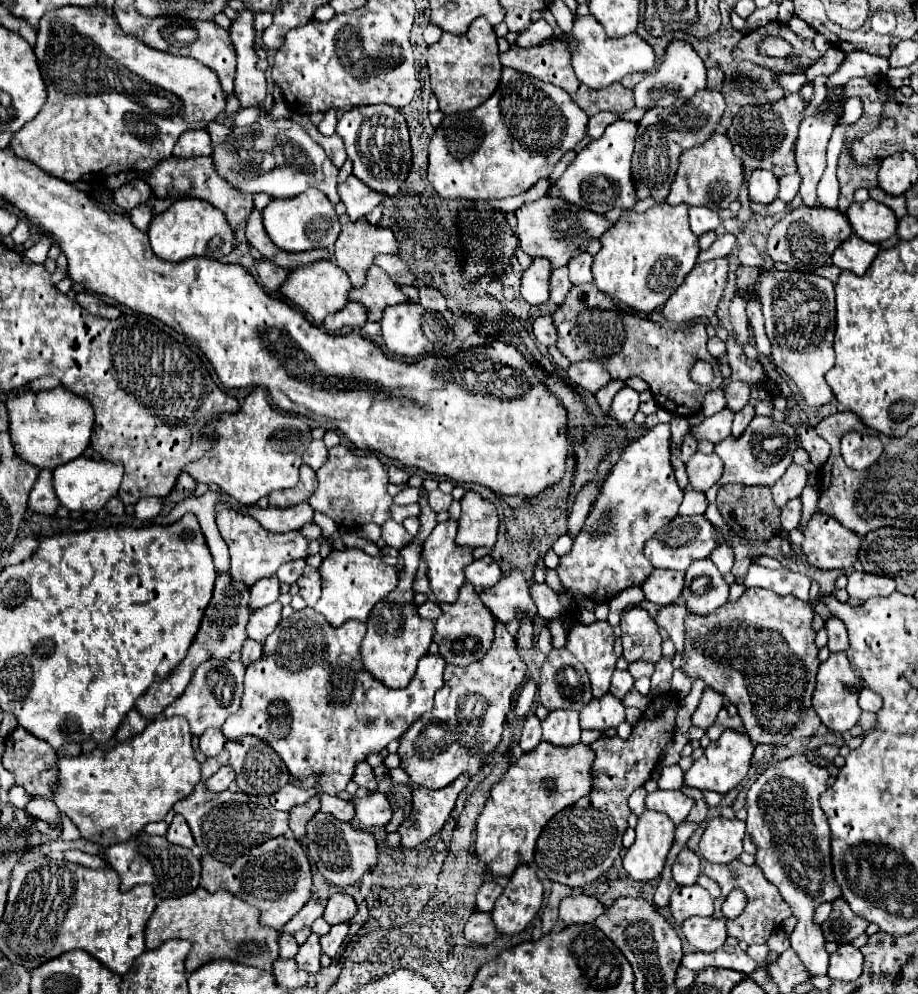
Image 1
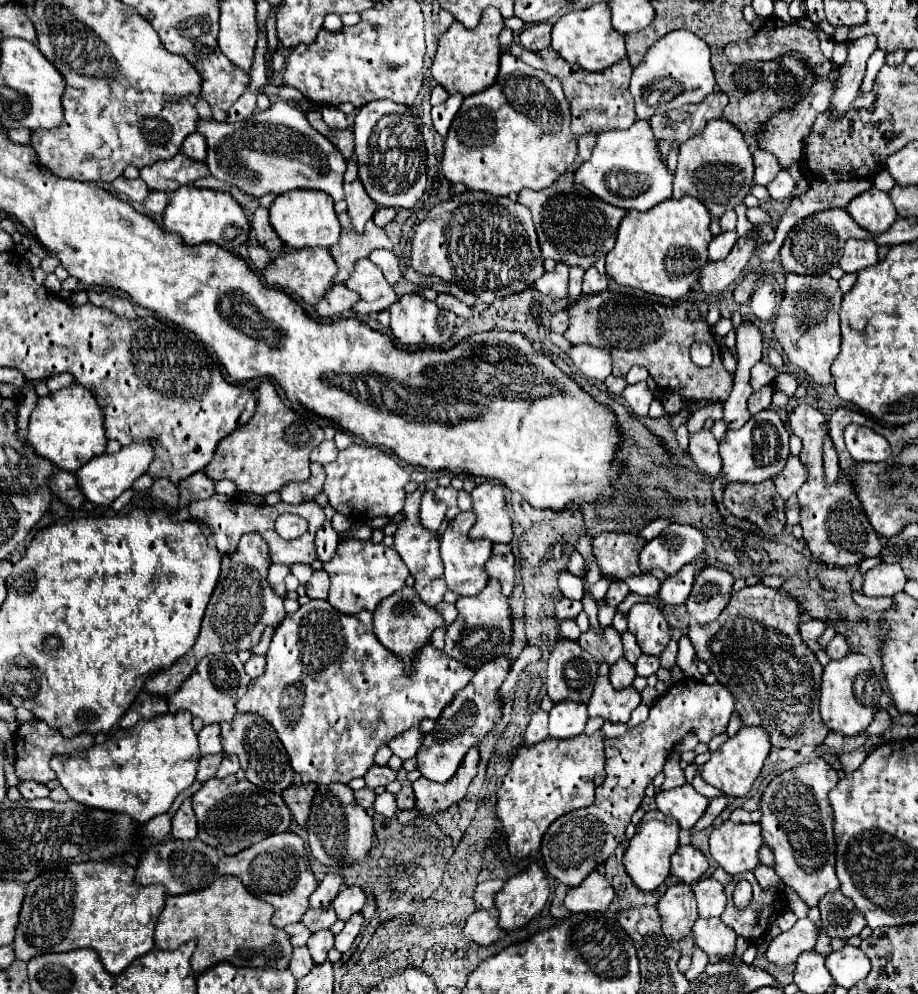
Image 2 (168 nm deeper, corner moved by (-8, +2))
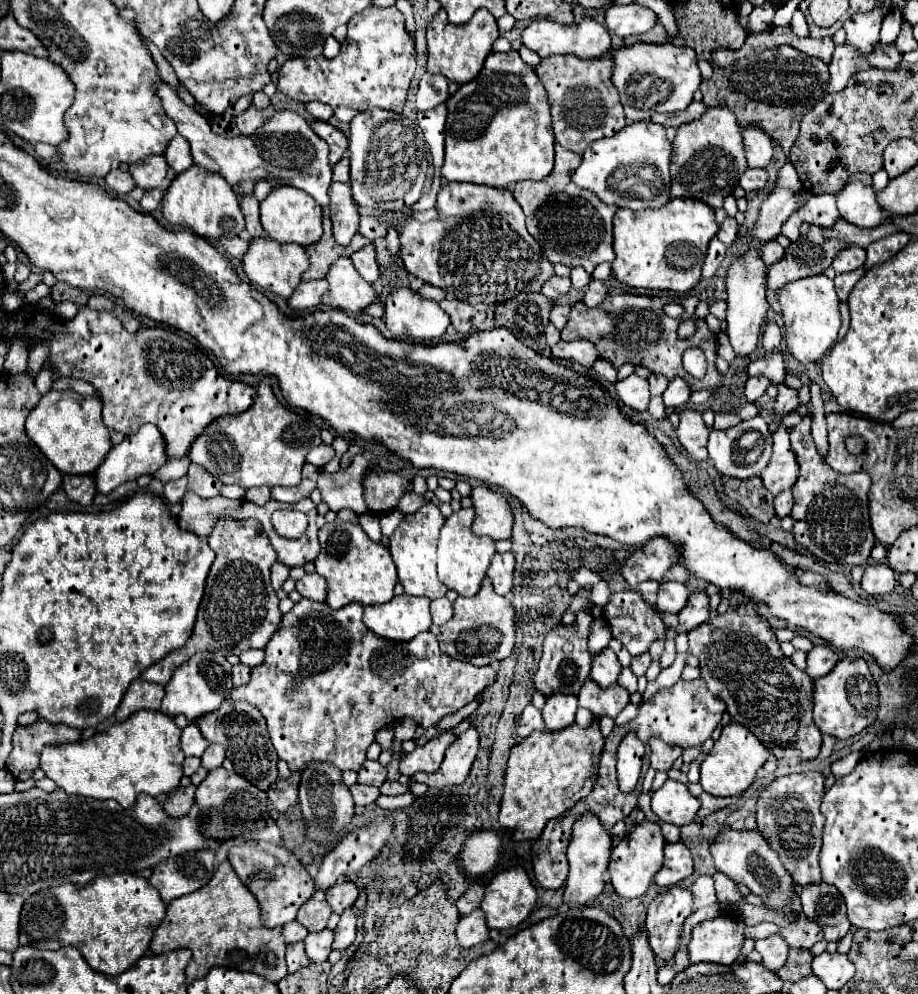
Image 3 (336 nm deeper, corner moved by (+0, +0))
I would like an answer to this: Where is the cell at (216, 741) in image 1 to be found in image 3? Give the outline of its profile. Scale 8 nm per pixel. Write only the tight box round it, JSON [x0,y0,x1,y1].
[181,722,207,756]

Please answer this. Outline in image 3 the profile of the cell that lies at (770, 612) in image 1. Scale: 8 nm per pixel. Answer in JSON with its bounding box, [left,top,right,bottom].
[689,610,821,760]

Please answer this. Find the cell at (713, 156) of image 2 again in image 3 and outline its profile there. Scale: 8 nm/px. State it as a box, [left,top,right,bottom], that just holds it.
[671,106,745,208]

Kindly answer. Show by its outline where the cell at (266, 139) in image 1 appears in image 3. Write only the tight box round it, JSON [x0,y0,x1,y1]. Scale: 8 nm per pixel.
[157,80,331,206]

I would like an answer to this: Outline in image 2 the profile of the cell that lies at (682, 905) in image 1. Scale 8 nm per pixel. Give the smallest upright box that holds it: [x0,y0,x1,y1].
[693,878,725,918]

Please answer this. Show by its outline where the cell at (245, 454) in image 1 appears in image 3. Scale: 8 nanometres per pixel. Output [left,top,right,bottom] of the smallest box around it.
[189,378,319,490]

